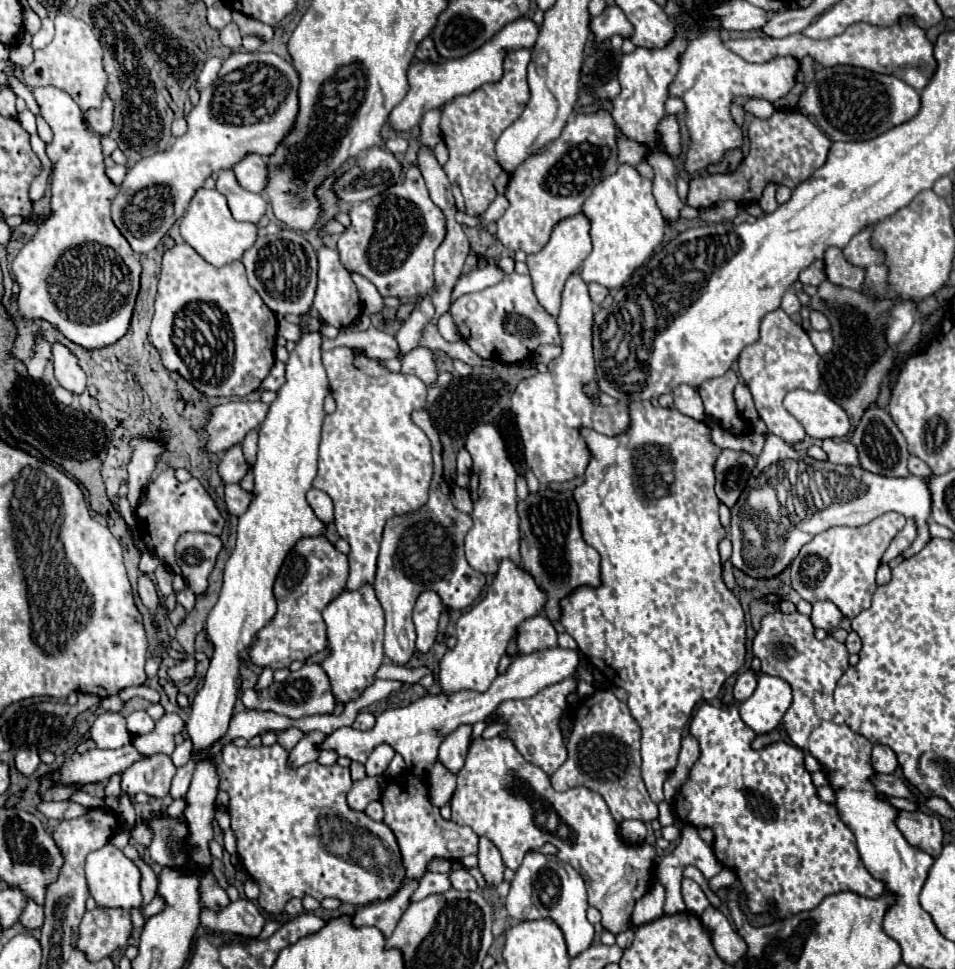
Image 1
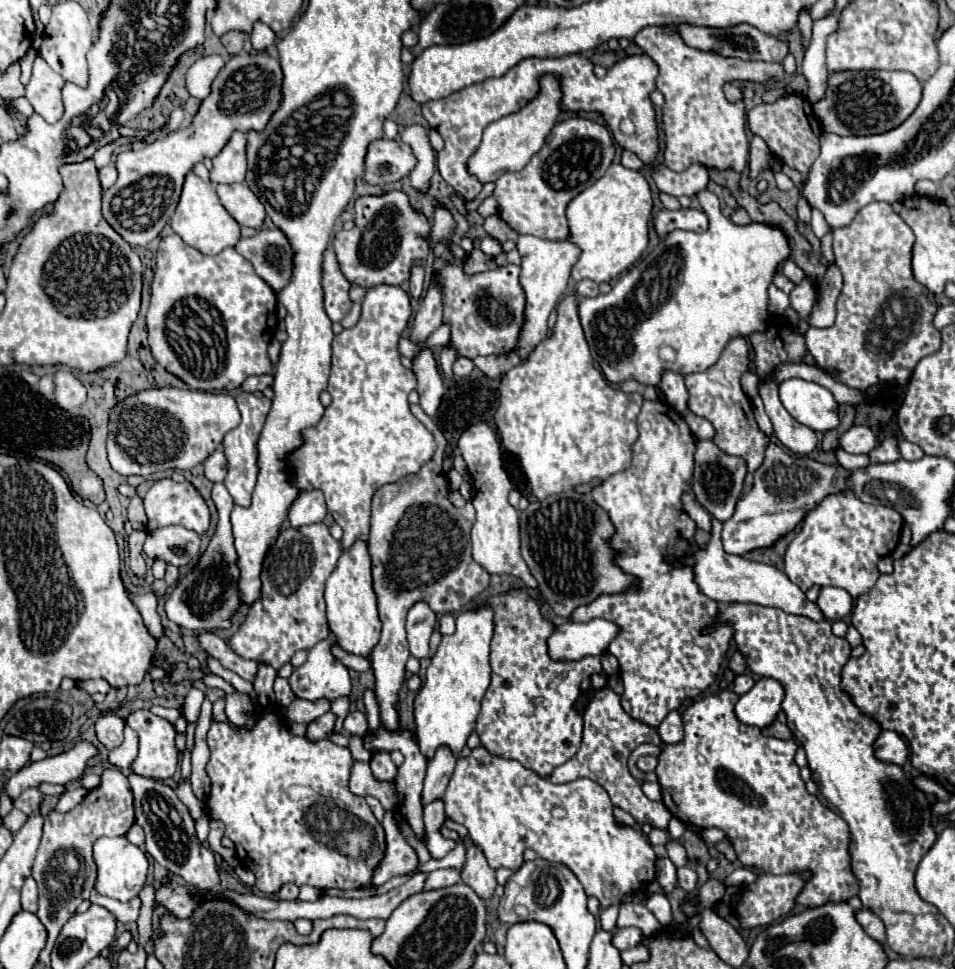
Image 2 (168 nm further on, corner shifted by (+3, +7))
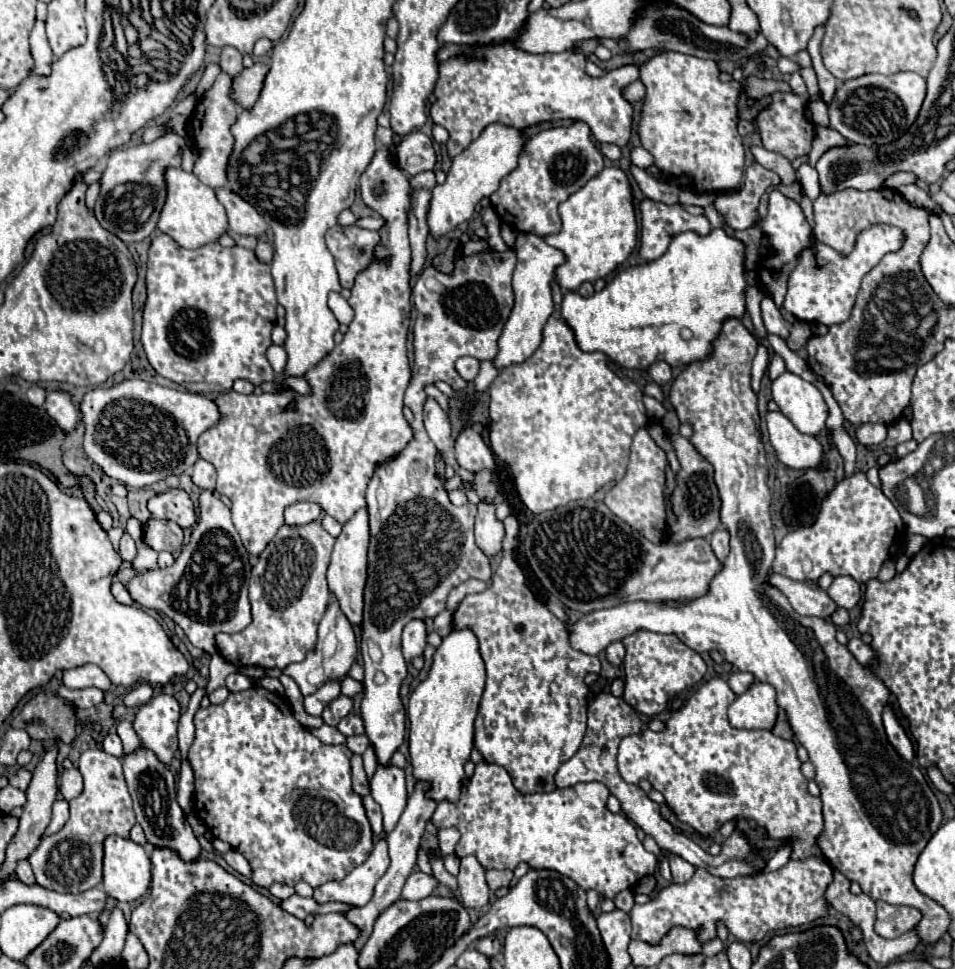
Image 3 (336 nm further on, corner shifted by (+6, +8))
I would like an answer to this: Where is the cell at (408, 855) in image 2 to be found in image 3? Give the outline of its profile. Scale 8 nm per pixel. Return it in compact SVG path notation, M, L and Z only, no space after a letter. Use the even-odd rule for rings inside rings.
M380 840L380 842L376 842L372 854L368 856L368 860L362 866L356 866L340 882L326 882L326 884L314 888L312 898L318 904L342 902L342 904L350 904L350 906L364 906L372 898L374 884L378 882L378 878L382 878L388 864L390 864L390 858L388 858L386 840Z

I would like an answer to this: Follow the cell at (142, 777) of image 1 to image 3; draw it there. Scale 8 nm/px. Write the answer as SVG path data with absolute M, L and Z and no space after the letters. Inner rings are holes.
M158 694L146 702L134 720L134 730L138 732L142 746L150 748L164 764L170 764L176 752L178 720L180 704L174 696L168 694Z

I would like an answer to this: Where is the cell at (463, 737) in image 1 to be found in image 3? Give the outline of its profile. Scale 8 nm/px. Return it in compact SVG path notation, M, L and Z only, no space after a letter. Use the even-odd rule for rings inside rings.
M416 784L414 792L410 794L408 798L408 804L406 804L406 810L404 814L400 816L400 822L396 824L396 828L386 836L386 842L388 842L388 854L390 854L390 866L386 870L386 874L376 882L376 888L374 888L374 896L372 900L362 906L362 908L350 908L344 912L344 916L354 922L354 926L358 926L362 930L362 938L358 938L354 942L356 950L360 950L366 940L370 938L372 934L372 926L376 922L376 918L380 916L382 910L386 910L390 904L394 904L398 898L400 898L400 892L402 892L402 886L406 882L406 878L412 874L414 866L416 866L416 856L418 856L418 846L420 846L420 838L424 834L424 826L426 822L432 818L434 810L436 810L436 802L434 800L426 800L424 798L424 792L426 792L426 784Z

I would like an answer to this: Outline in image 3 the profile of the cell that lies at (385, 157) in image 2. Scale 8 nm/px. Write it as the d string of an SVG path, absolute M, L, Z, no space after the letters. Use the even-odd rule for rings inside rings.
M412 132L400 138L400 142L394 148L398 166L408 174L414 176L418 172L434 170L436 164L436 152L432 146L432 138L424 132Z

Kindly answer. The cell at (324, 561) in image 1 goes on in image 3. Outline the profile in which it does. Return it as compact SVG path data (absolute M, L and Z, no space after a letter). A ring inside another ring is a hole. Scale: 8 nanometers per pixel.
M310 522L304 526L282 526L276 538L258 556L258 564L252 568L250 578L250 602L252 602L252 624L236 634L216 634L216 648L220 656L234 664L236 668L258 666L258 668L286 668L292 662L302 662L310 650L316 646L316 630L322 620L326 606L330 602L330 590L326 582L326 568L330 562L330 552L334 538L320 526L320 522Z

